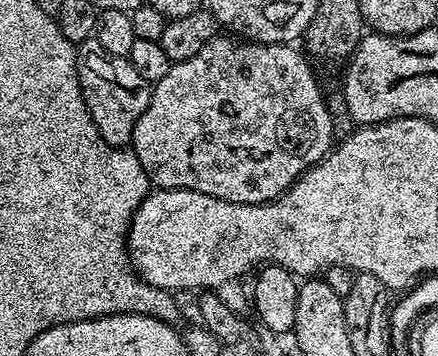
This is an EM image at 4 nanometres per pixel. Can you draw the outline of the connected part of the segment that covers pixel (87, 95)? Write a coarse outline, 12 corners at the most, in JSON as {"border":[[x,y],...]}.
{"border":[[76,46],[81,98],[105,142],[128,146],[151,92],[128,57]]}

